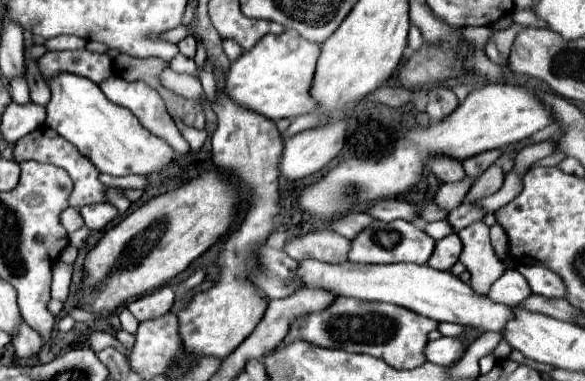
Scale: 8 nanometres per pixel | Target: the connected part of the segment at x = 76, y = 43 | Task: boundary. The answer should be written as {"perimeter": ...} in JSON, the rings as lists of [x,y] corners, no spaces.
{"perimeter":[[[59,37],[45,43],[49,51],[65,51],[65,49],[83,49],[85,41],[81,37]]]}

